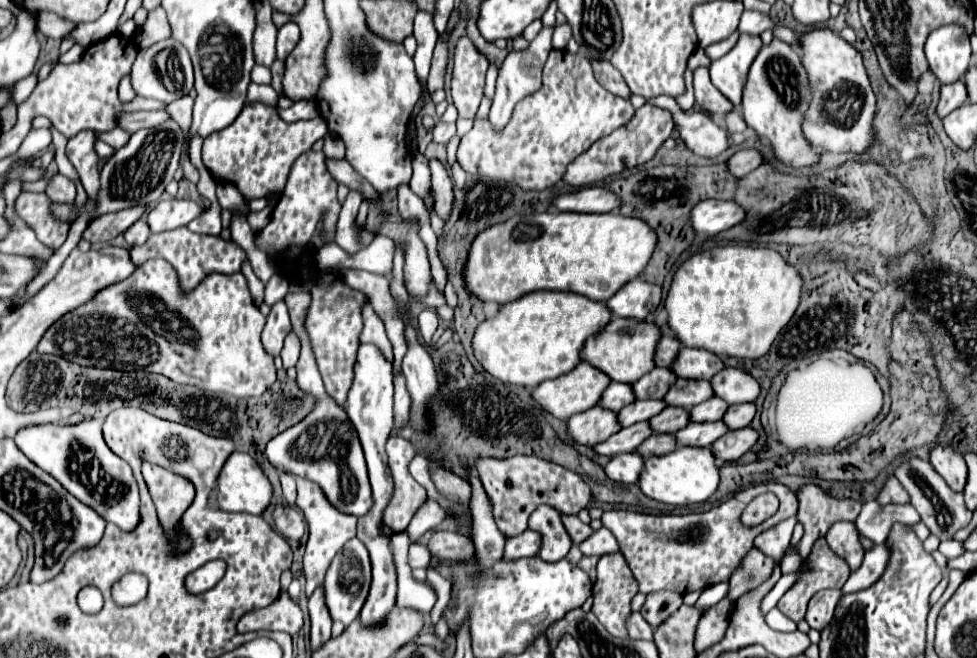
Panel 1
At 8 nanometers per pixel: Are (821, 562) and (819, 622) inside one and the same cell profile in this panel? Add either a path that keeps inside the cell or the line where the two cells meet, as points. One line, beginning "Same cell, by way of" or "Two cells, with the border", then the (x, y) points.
Two cells, with the border (805, 619), (807, 606), (809, 605), (810, 599), (812, 599), (812, 597), (814, 597), (816, 593), (831, 588), (842, 590)

